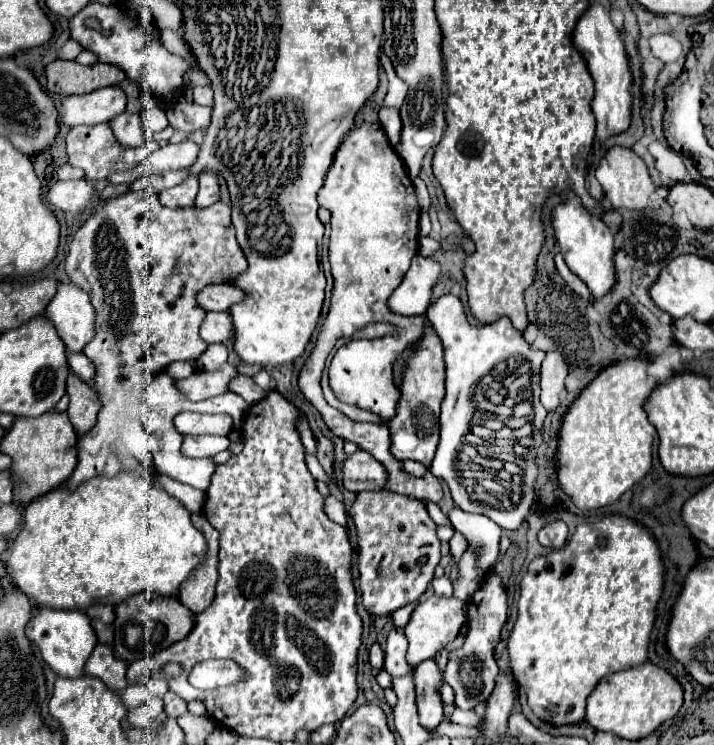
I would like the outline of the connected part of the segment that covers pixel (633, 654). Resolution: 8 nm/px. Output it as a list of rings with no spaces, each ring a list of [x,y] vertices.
[[[622,515],[580,523],[564,547],[530,563],[522,579],[518,619],[508,639],[508,651],[510,667],[520,677],[520,687],[526,691],[534,715],[552,725],[580,723],[586,715],[586,699],[600,679],[648,659],[648,643],[656,621],[656,605],[664,589],[664,575],[666,567],[652,531]]]

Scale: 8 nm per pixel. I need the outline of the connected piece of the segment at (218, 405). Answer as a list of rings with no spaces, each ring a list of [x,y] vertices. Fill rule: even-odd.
[[[222,393],[218,397],[208,399],[206,403],[204,401],[198,403],[198,411],[206,411],[206,413],[228,413],[234,419],[234,425],[242,425],[246,407],[248,407],[248,403],[244,403],[242,397],[236,395],[236,393]]]

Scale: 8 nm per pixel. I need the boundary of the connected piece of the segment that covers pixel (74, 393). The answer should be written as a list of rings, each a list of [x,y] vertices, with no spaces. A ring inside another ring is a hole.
[[[70,375],[66,385],[68,385],[68,395],[70,395],[68,415],[76,429],[76,435],[80,437],[94,429],[96,415],[102,409],[102,401],[98,399],[98,393],[90,385],[80,381],[76,375]]]

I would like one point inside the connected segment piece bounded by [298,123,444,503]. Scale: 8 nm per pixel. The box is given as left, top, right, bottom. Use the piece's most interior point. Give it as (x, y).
(374, 236)

